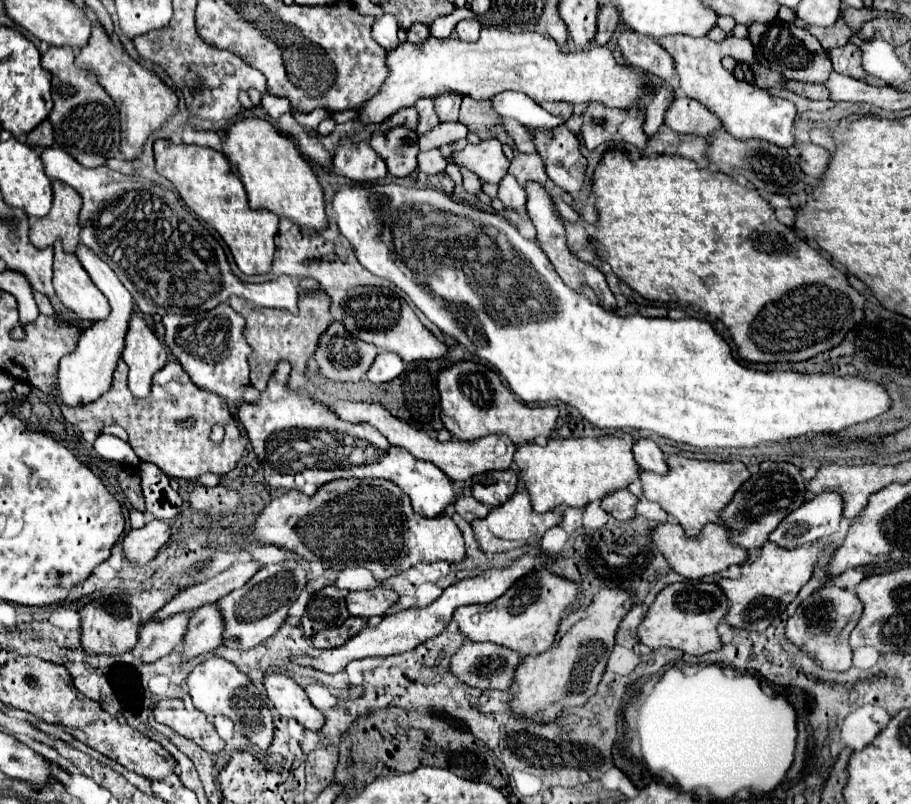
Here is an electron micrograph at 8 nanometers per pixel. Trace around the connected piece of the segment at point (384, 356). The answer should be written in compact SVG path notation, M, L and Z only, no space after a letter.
M378 352L372 368L368 370L368 380L374 384L390 382L404 370L404 362L394 352Z

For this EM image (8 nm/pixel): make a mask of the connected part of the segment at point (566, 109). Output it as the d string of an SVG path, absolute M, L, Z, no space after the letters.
M544 102L540 106L544 110L548 110L552 116L562 116L564 120L568 120L572 116L572 104L568 104L568 102Z

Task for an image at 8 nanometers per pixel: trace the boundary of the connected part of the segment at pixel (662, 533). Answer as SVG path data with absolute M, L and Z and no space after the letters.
M666 522L666 524L658 524L652 530L652 540L656 540L668 566L674 568L684 578L704 578L710 574L720 574L732 564L746 562L746 550L730 542L730 532L722 524L706 524L698 536L688 538L680 524Z

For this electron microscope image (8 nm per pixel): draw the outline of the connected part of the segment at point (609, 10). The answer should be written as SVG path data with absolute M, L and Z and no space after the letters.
M606 4L600 8L598 12L598 32L596 32L596 44L604 46L612 34L616 32L620 24L620 14L618 14L618 8L614 4Z

